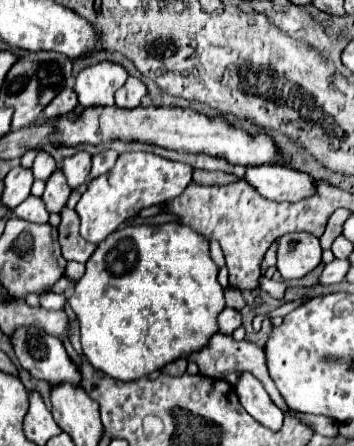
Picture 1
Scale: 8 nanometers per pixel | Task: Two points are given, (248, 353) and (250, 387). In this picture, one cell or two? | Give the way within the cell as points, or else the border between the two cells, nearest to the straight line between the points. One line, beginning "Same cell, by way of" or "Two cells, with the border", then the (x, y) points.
Two cells, with the border (242, 373), (249, 372), (253, 374), (264, 385), (272, 402), (284, 413)

